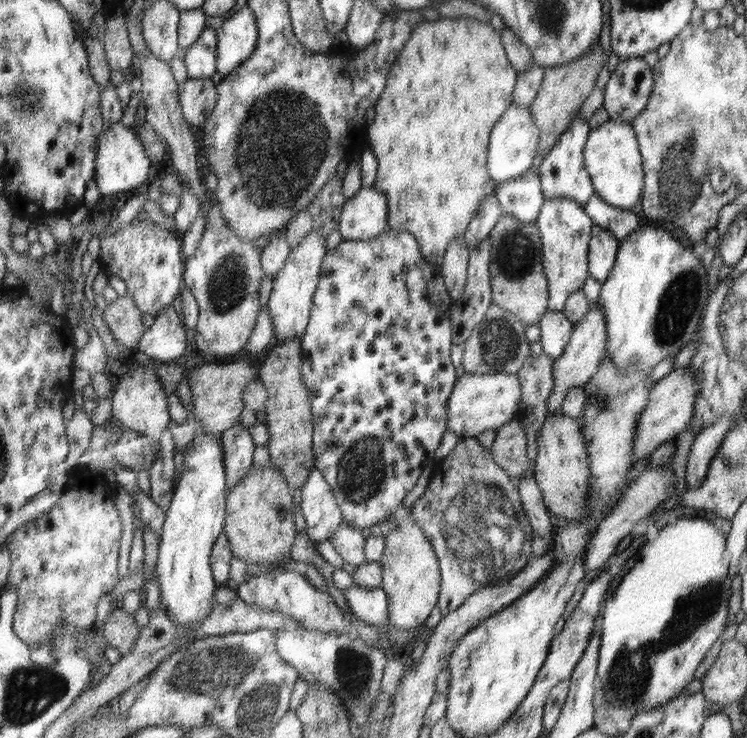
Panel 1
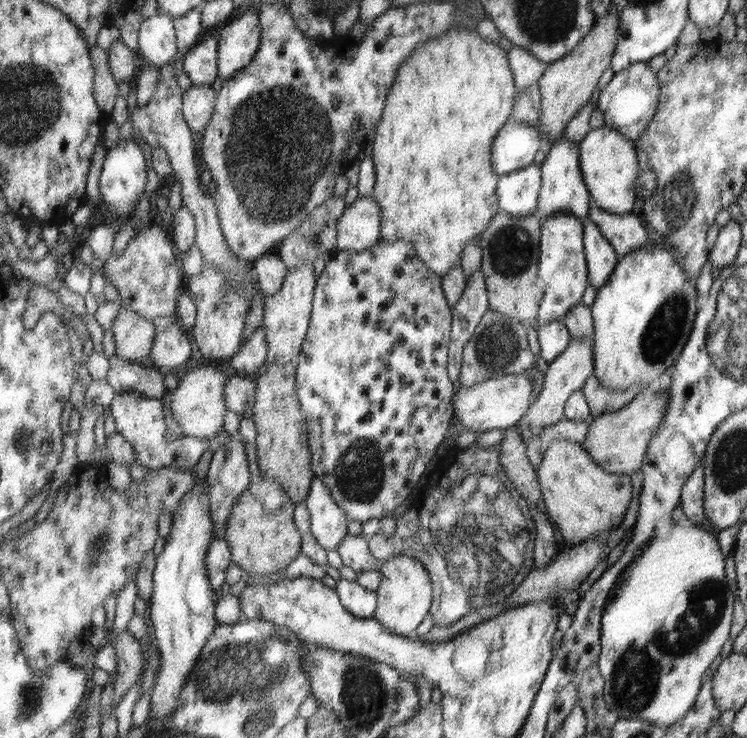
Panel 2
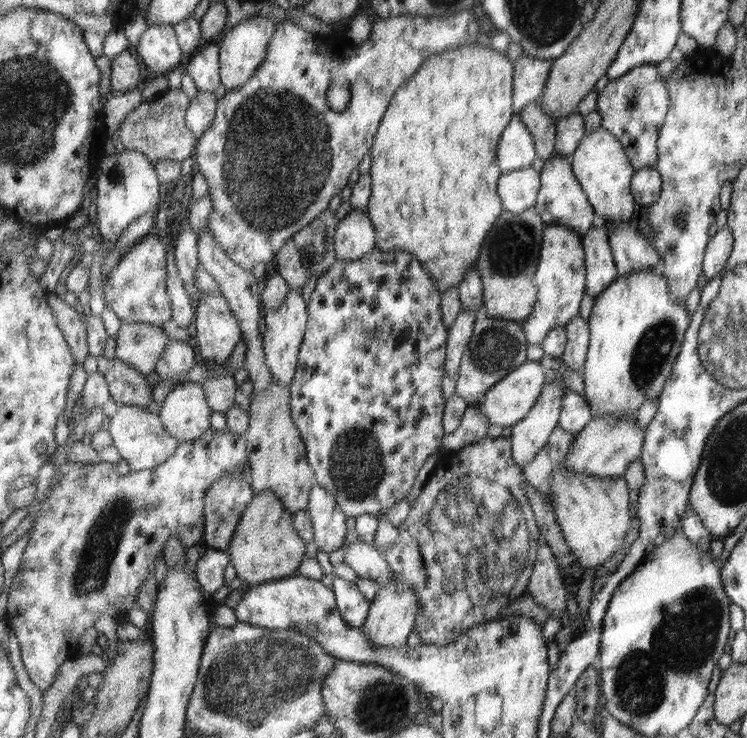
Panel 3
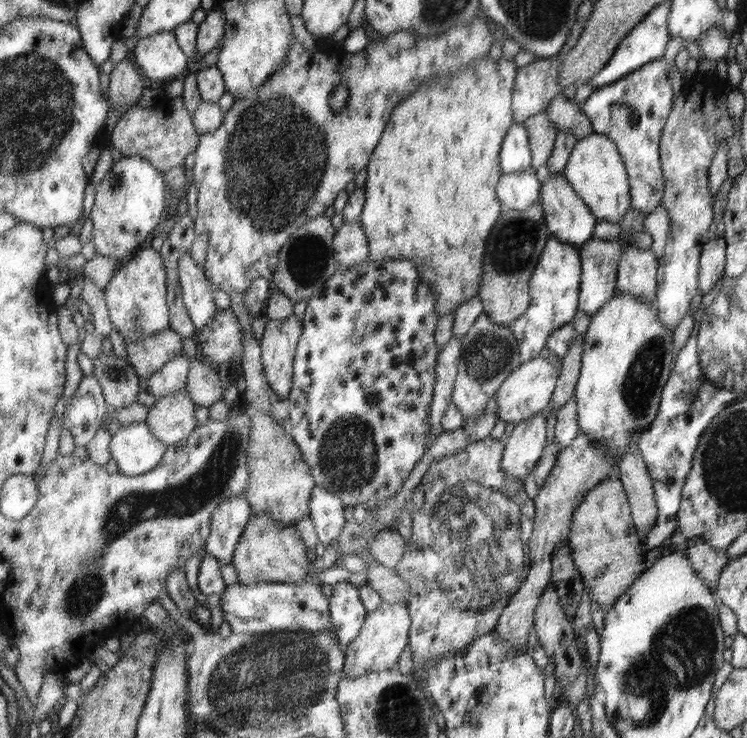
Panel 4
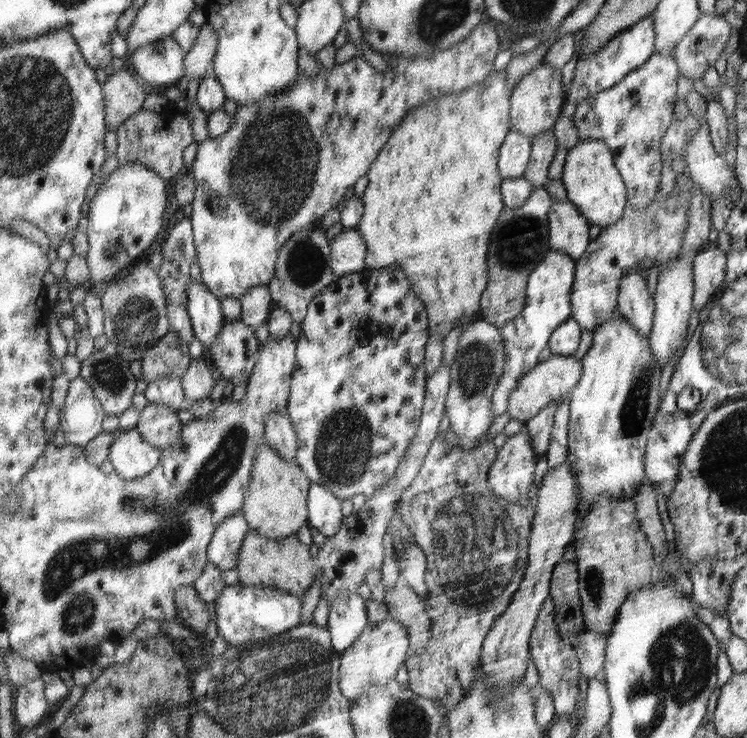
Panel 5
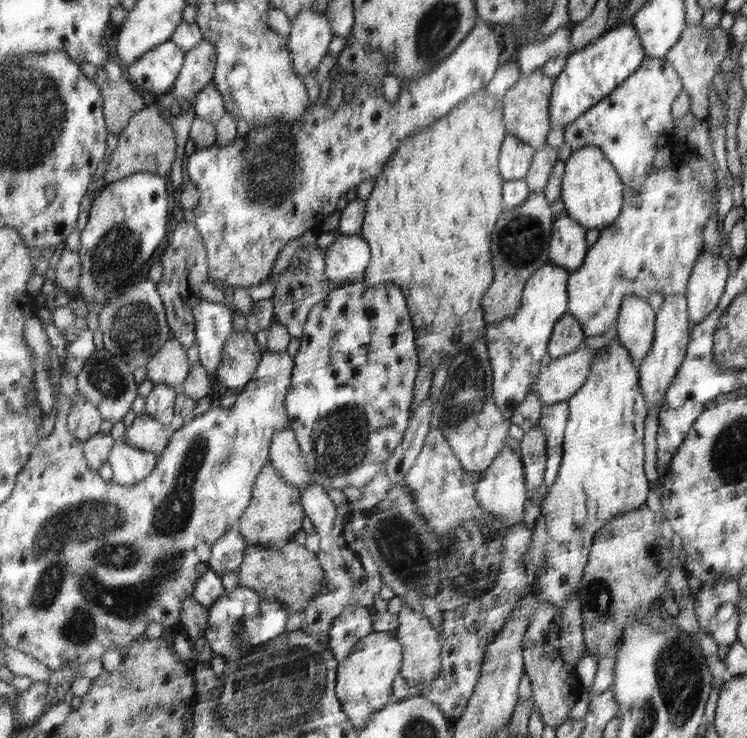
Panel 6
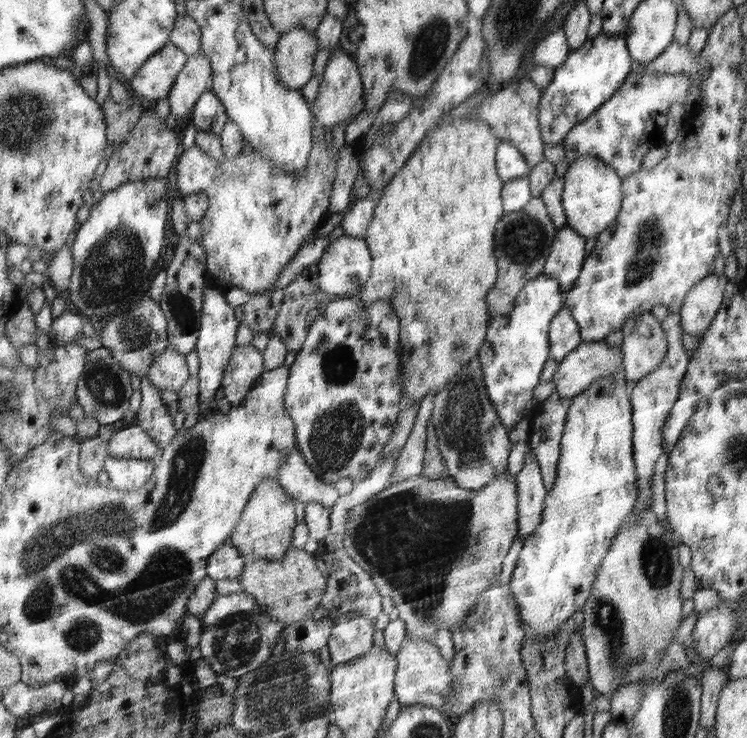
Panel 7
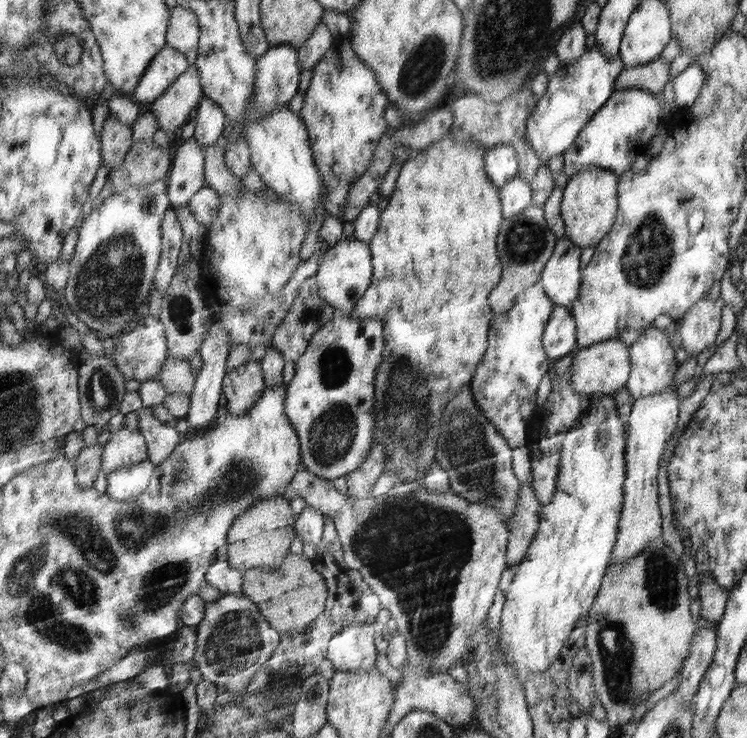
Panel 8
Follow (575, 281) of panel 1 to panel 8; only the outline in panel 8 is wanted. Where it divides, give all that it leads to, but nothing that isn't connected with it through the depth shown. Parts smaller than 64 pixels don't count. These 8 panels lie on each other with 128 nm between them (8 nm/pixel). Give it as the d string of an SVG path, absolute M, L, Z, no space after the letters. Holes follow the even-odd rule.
M540 280L519 294L511 311L495 314L486 357L470 382L477 405L514 449L529 446L529 423L538 410L535 406L537 388L551 370L553 360L547 355L542 338L555 307Z

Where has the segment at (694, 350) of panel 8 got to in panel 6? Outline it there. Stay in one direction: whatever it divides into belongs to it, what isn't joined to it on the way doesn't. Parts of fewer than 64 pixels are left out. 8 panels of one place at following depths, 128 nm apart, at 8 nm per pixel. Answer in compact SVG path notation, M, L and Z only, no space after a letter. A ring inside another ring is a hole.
M705 252L691 273L686 296L690 320L698 324L720 304L729 280L729 264L719 255Z

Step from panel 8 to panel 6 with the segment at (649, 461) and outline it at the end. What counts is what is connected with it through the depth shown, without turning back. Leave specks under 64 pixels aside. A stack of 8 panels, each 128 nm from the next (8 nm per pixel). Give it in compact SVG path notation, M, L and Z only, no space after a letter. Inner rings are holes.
M677 294L676 296L667 296L663 299L662 306L657 312L655 342L649 352L649 355L642 361L639 377L641 377L641 388L647 397L647 407L649 410L659 404L662 408L665 403L667 389L671 383L675 382L675 377L686 360L687 344L691 336L690 306L686 294Z

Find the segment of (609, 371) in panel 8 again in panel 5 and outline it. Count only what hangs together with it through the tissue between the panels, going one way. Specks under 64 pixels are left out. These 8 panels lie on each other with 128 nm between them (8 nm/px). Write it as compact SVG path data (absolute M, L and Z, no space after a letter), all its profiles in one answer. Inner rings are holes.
M552 355L547 361L533 368L515 387L509 397L510 419L527 424L533 416L537 416L549 404L567 398L575 390L583 376L583 364L575 356Z

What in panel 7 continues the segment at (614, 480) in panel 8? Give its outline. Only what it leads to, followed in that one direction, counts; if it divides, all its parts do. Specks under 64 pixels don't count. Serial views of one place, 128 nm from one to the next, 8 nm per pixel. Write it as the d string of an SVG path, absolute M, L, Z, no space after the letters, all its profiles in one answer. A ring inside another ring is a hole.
M625 370L615 371L611 373L611 377L603 377L603 379L597 380L595 384L583 391L579 396L576 396L569 407L569 416L567 425L564 431L564 436L561 443L561 456L558 462L558 472L555 486L553 490L549 491L546 498L545 510L542 516L541 525L533 531L531 537L525 539L523 547L519 553L516 569L514 570L511 578L511 589L515 593L515 599L519 603L519 615L525 623L527 628L527 634L533 633L535 637L549 637L551 633L555 633L561 623L571 619L577 612L582 611L587 603L587 599L591 596L593 591L593 583L595 583L595 577L599 566L602 564L603 557L609 553L609 547L619 531L619 527L628 519L628 517L635 510L637 502L639 502L639 485L637 485L637 465L635 465L635 447L634 447L634 416L633 416L633 402L631 400L631 386L627 384L627 377L625 377Z

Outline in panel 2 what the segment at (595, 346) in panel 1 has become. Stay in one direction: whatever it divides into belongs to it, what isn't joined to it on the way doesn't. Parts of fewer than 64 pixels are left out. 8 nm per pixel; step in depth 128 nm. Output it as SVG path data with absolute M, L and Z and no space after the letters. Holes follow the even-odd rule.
M594 334L590 337L581 337L581 339L572 339L569 347L553 363L549 364L546 370L545 384L539 394L539 398L530 406L529 412L518 424L521 435L529 444L531 436L536 436L542 432L543 428L553 426L566 420L566 406L568 400L575 392L583 390L585 382L589 376L593 376L595 367L595 339Z

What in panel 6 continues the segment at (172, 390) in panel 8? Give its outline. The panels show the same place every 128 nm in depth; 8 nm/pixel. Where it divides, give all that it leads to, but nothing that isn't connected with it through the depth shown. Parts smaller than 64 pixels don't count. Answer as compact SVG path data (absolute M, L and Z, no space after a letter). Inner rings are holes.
M171 335L165 344L147 363L147 378L153 385L181 386L191 373L192 366L187 350L179 339Z

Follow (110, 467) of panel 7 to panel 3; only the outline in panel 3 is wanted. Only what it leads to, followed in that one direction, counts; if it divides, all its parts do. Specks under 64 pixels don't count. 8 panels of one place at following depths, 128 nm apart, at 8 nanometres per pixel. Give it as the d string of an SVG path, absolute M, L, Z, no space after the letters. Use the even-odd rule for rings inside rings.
M119 405L119 410L109 422L109 432L113 443L117 445L123 459L129 464L130 470L151 470L167 462L179 450L179 440L174 438L167 430L159 413L149 412L145 406Z

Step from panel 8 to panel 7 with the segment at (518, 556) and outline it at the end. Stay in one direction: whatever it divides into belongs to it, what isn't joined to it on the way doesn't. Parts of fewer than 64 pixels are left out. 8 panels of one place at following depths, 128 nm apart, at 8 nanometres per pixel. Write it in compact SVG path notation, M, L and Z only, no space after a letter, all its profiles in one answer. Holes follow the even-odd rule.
M531 452L525 457L525 467L515 476L519 493L519 537L522 542L533 535L541 525L549 489L545 486L541 463L537 455Z

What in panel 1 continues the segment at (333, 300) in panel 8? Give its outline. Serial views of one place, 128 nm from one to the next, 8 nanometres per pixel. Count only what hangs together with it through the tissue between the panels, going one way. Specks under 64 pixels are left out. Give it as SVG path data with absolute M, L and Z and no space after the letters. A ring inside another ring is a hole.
M363 187L343 207L339 223L342 240L374 239L389 228L389 201L377 187Z

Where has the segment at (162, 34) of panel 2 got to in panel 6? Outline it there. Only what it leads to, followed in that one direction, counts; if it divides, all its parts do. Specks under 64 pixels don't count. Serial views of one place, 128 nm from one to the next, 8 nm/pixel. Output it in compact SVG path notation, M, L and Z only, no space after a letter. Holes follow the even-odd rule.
M169 40L127 67L130 79L151 99L172 91L186 62L186 52Z

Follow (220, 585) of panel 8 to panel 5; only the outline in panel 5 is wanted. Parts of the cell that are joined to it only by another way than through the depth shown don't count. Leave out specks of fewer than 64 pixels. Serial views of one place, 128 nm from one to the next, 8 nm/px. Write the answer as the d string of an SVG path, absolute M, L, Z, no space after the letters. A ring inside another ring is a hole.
M239 512L227 517L215 529L214 538L208 550L209 560L221 570L236 568L239 563L239 551L250 531L245 513Z

